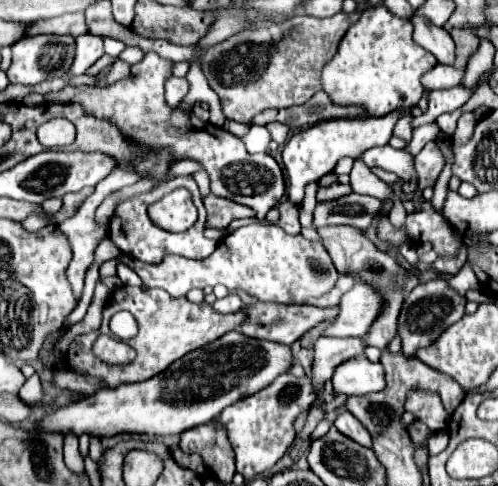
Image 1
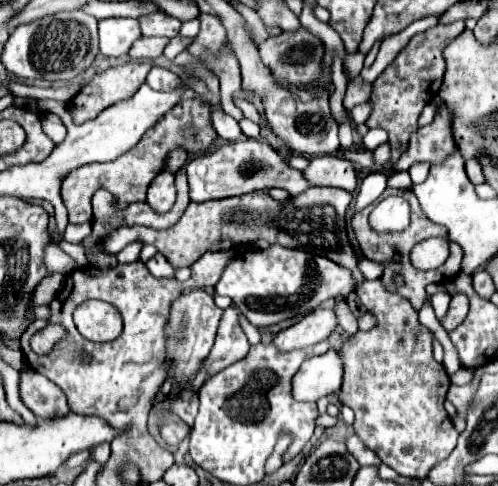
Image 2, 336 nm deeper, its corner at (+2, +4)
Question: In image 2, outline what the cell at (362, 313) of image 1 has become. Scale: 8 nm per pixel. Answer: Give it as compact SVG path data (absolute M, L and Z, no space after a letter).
M316 308L308 316L304 316L298 324L280 332L274 338L274 344L284 352L296 348L308 348L328 338L336 330L336 326L338 318L332 308Z

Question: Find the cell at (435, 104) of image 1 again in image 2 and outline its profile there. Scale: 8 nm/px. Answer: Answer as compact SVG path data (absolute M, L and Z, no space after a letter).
M372 128L368 130L368 134L362 138L364 142L364 148L366 150L374 150L376 146L380 146L382 142L388 142L388 132L382 130L382 128Z

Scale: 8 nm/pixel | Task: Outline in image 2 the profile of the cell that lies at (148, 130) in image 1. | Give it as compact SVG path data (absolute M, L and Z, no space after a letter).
M238 140L220 146L210 146L204 154L188 162L188 182L190 198L194 202L242 196L270 188L282 188L290 196L298 196L304 190L312 188L312 184L308 184L302 172L290 168L288 162L270 144L260 140Z

